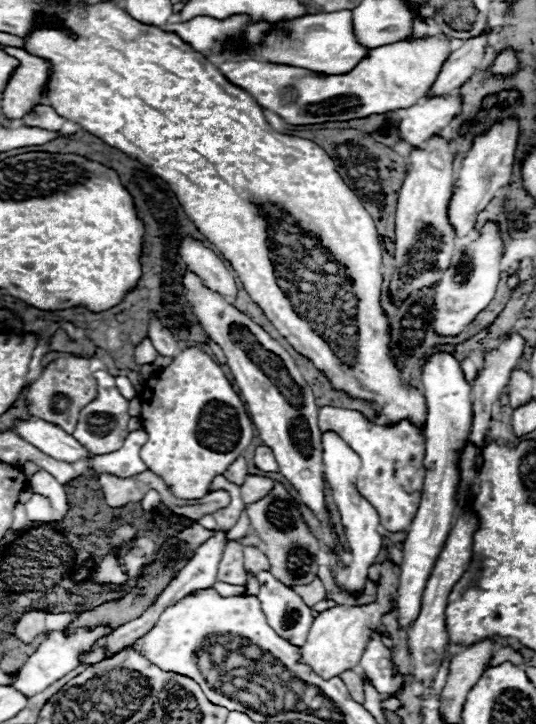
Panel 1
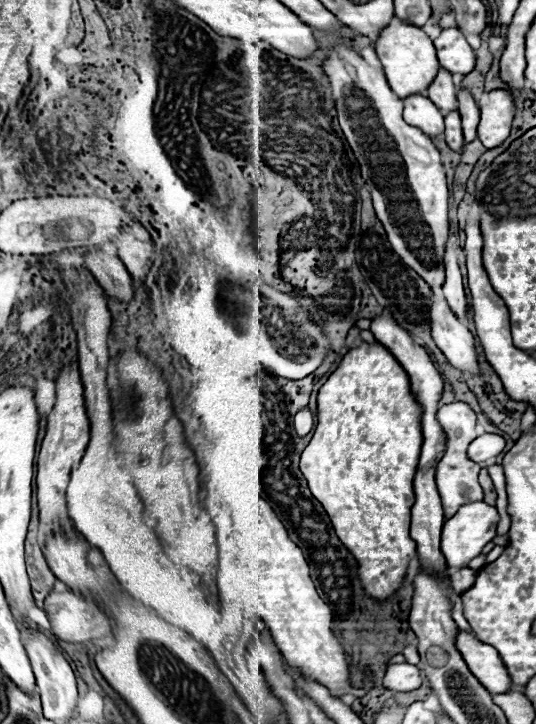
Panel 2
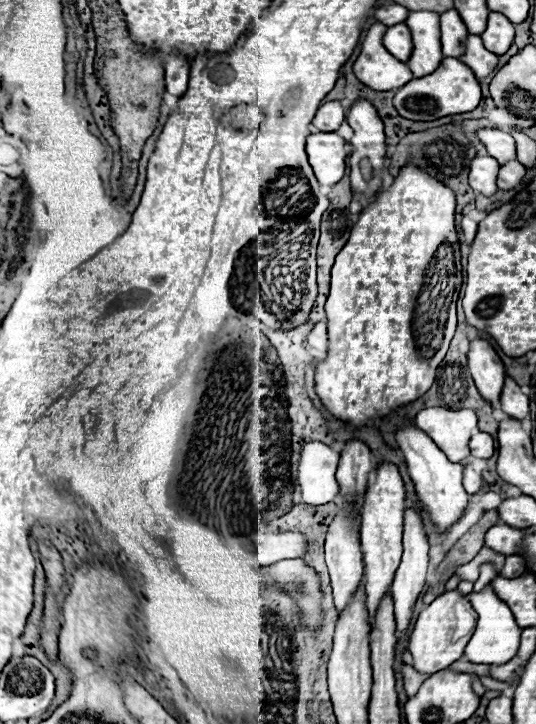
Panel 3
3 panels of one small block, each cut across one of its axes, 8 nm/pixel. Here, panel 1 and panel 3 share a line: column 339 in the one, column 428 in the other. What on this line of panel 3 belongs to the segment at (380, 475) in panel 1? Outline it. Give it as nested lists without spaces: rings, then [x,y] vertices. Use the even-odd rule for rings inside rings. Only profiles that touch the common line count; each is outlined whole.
[[[440,406],[424,408],[416,414],[416,426],[446,452],[448,460],[460,462],[470,456],[468,440],[476,428],[476,414],[472,410],[448,410]]]

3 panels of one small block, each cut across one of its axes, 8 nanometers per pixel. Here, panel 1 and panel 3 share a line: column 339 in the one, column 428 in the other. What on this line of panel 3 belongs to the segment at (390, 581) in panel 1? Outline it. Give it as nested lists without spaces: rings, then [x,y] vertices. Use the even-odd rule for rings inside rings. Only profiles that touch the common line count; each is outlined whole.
[[[456,590],[438,596],[426,610],[422,610],[408,636],[408,652],[412,654],[412,668],[422,674],[434,674],[456,662],[464,654],[466,644],[474,634],[476,616],[472,616],[472,612],[474,608],[470,600],[466,600],[466,596],[458,594]]]

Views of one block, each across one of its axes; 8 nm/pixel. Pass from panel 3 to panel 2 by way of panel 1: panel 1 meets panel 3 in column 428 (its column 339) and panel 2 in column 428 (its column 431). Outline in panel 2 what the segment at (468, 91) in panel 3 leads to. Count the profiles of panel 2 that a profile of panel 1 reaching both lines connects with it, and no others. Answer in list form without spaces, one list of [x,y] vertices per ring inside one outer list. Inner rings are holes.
[[[394,18],[392,24],[388,24],[378,40],[376,40],[376,52],[378,52],[378,58],[384,66],[384,72],[386,72],[386,78],[388,78],[388,84],[390,88],[396,92],[398,98],[408,98],[412,94],[426,94],[428,92],[428,86],[432,84],[434,76],[438,74],[438,58],[436,58],[436,48],[432,44],[432,40],[416,26],[404,22],[404,20],[398,20]]]

